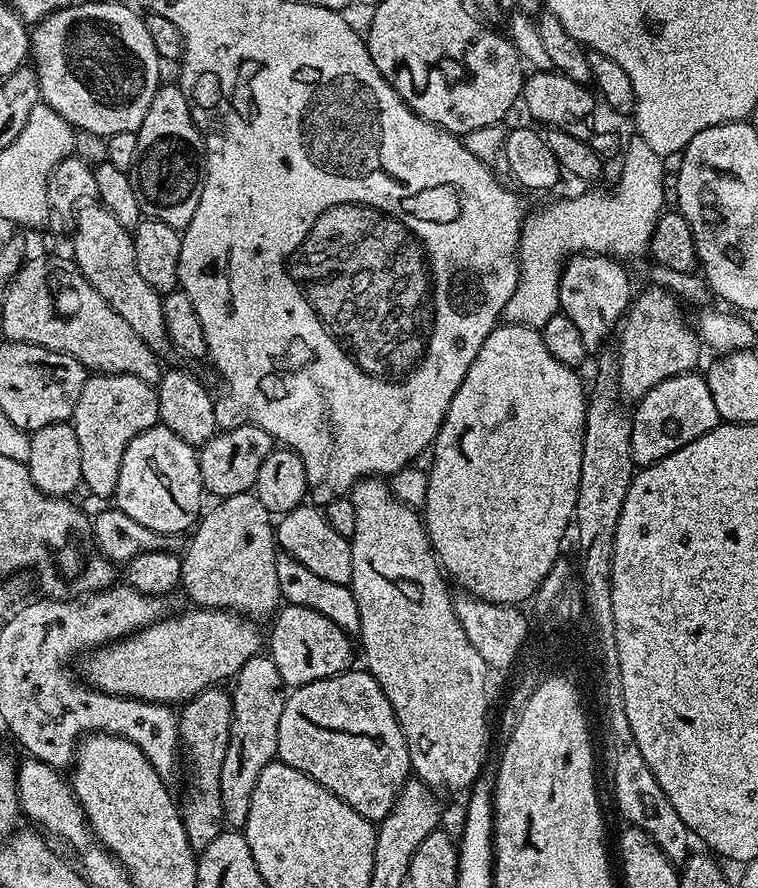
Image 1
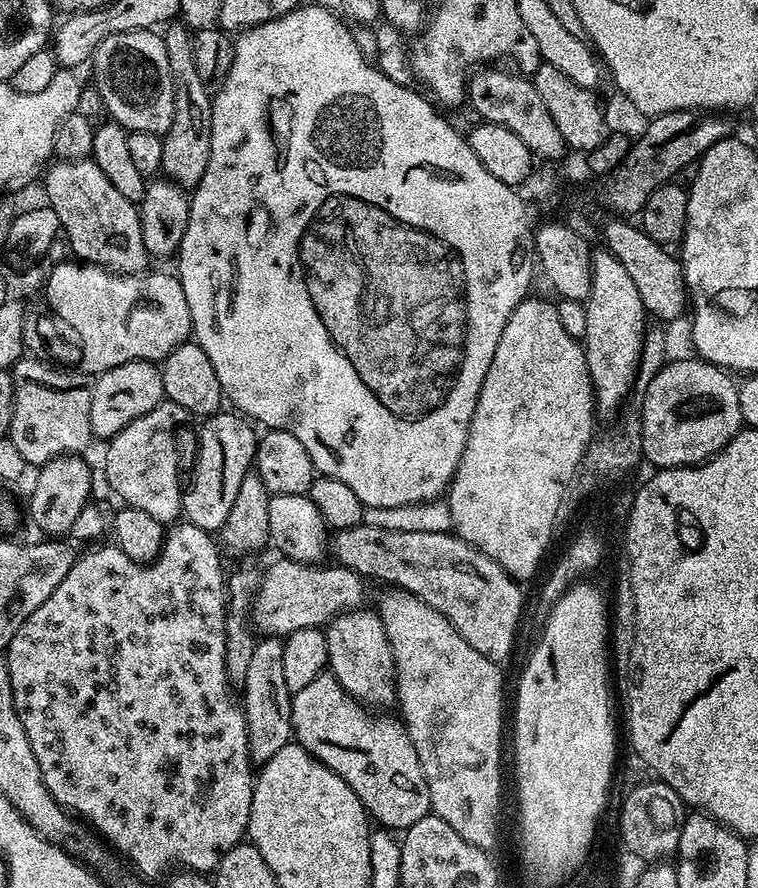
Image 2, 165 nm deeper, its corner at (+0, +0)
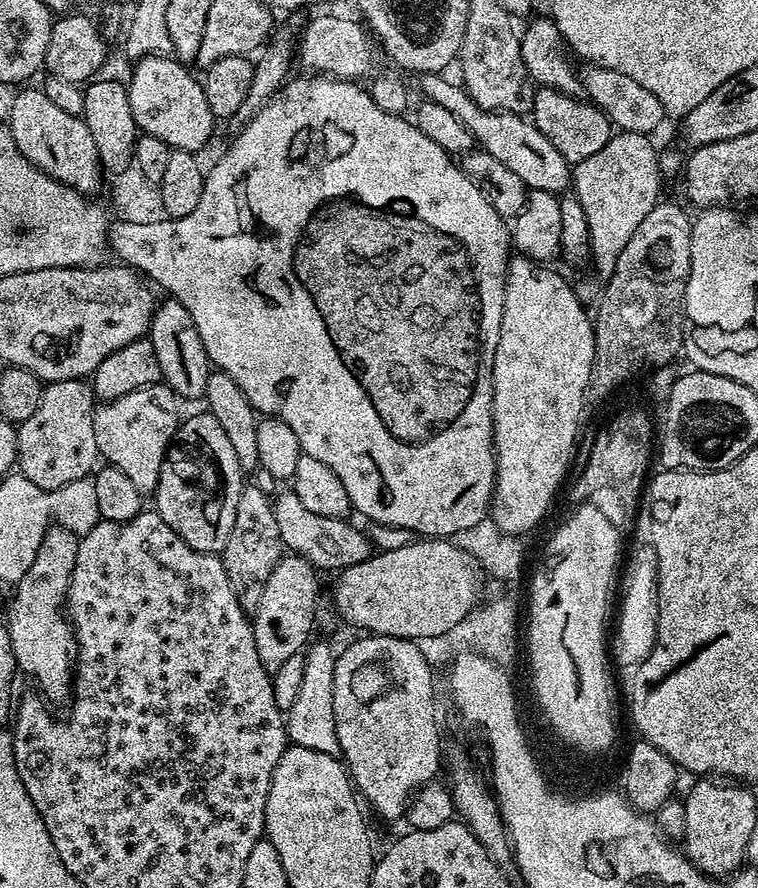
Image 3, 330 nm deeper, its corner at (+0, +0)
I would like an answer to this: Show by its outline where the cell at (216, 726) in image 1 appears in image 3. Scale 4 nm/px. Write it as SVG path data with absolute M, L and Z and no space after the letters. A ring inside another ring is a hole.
M241 487L238 510L234 514L234 530L230 530L230 542L226 542L222 553L226 578L230 578L230 590L234 590L234 598L238 598L242 610L249 614L255 613L258 602L262 602L266 581L285 551L278 534L278 521L274 519L272 502L273 497L258 488Z

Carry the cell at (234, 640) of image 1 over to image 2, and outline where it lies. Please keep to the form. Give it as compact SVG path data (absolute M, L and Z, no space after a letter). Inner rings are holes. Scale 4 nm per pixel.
M277 558L260 578L260 589L252 601L253 629L264 636L289 636L294 630L323 629L335 616L354 612L365 603L365 577L350 568L331 566L322 568L319 563L302 564L287 558Z

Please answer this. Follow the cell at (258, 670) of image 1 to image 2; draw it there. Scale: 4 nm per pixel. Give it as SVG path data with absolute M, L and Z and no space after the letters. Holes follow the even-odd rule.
M278 636L257 639L250 666L246 666L246 678L242 685L242 707L248 727L248 745L253 765L263 766L282 746L293 743L292 693L282 674L282 650L284 642Z

